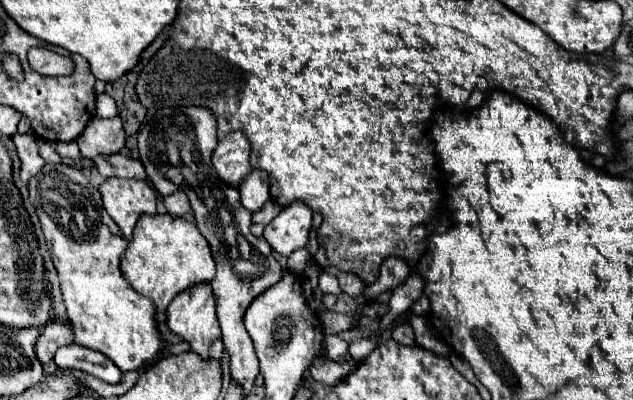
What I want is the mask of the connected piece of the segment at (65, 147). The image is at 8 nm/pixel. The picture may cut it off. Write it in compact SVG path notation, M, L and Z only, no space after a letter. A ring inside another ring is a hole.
M59 142L56 146L56 151L61 157L71 157L71 159L81 159L81 153L77 149L77 143L63 143Z

